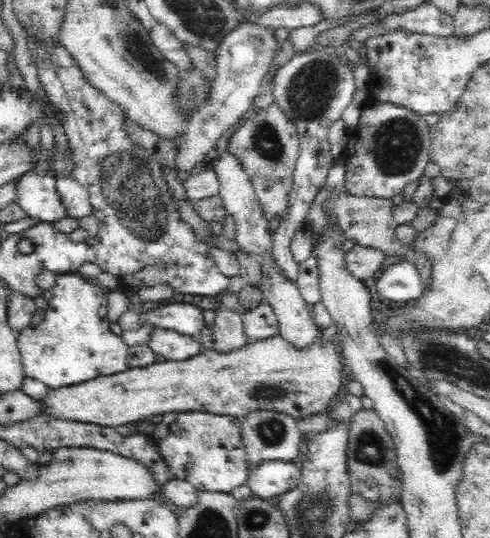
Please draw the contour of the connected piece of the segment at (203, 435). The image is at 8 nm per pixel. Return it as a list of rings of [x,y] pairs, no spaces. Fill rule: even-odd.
[[[206,412],[179,413],[168,427],[169,434],[155,446],[174,477],[191,483],[198,493],[231,494],[235,488],[246,485],[249,475],[244,463],[240,426],[241,421],[232,416]]]

